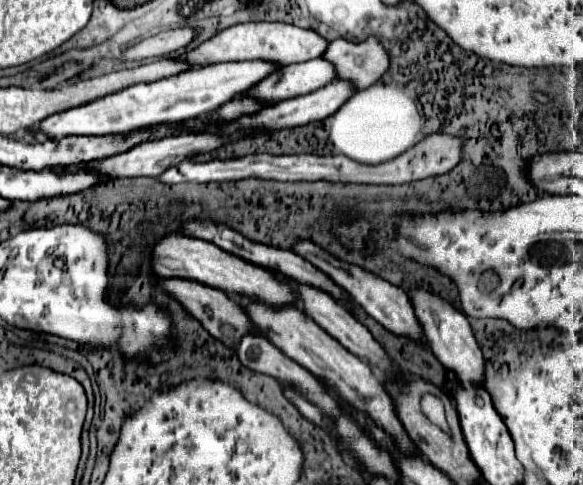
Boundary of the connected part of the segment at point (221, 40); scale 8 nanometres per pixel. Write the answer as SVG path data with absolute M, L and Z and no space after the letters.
M250 21L250 23L232 25L182 55L190 55L190 63L194 63L194 67L206 67L206 65L228 63L228 61L238 61L238 59L270 59L270 63L280 63L282 67L290 63L316 59L324 53L326 45L328 41L312 29L302 29L302 27L280 23L280 21L274 21L274 23Z

